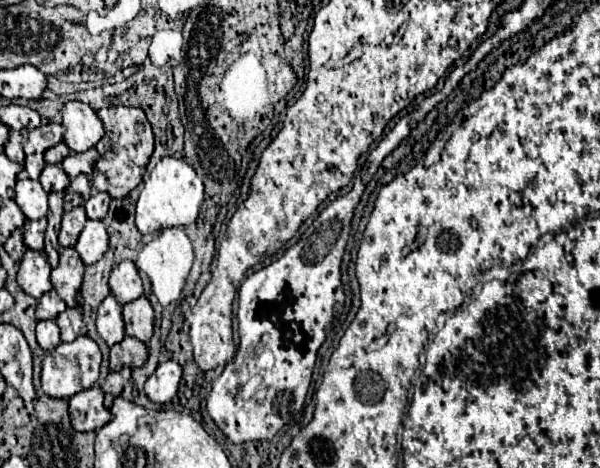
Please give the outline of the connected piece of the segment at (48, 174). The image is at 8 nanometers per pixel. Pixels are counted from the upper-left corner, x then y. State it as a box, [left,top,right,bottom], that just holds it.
[40,164,70,194]

